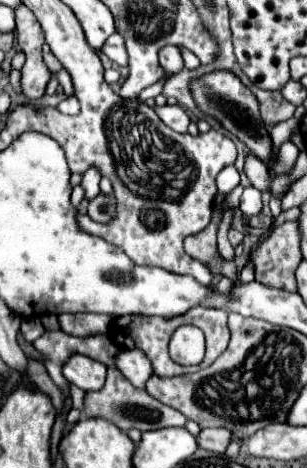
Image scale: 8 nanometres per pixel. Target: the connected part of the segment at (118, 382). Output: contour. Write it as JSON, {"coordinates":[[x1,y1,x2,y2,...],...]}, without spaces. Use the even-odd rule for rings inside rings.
{"coordinates":[[117,368,107,370,105,386,99,392,85,392,83,412,87,418,105,418,105,420,113,422,117,428,121,428,123,432,127,432,131,428,147,432,147,430,159,430,159,428,167,428,167,426,185,426,185,422,187,422,187,418,181,412,177,412,175,408,161,404,159,400,149,396,147,390,135,388]]}

